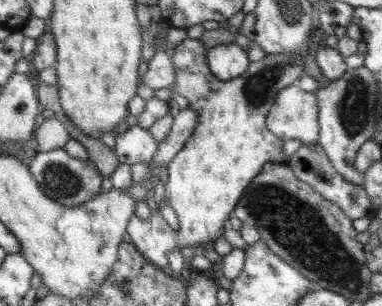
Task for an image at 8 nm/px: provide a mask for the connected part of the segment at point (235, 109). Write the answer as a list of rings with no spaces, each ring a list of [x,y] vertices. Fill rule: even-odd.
[[[189,37],[182,40],[172,54],[175,80],[171,90],[185,96],[189,107],[197,113],[197,126],[193,129],[191,138],[185,146],[173,157],[167,165],[168,183],[165,186],[166,203],[177,214],[179,229],[173,231],[163,219],[160,212],[151,213],[147,221],[140,219],[135,214],[130,218],[126,228],[127,239],[133,243],[143,256],[161,270],[168,270],[167,252],[179,249],[181,246],[192,246],[211,242],[223,235],[223,228],[228,226],[229,217],[232,216],[235,205],[245,192],[249,183],[261,172],[267,162],[287,162],[286,154],[282,151],[283,143],[273,132],[269,132],[267,115],[273,106],[277,94],[284,88],[295,84],[305,73],[304,56],[281,54],[266,54],[257,62],[250,62],[248,69],[240,77],[231,81],[219,80],[207,66],[205,48],[200,44],[200,39]]]

